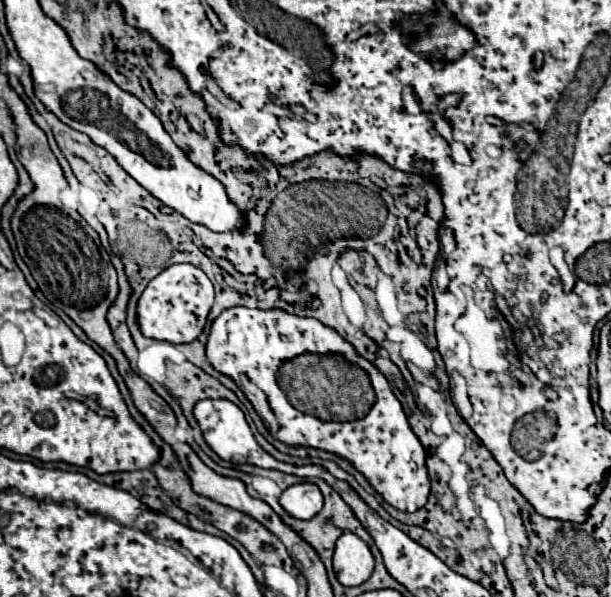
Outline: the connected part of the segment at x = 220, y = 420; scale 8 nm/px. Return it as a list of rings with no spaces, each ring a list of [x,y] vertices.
[[[202,399],[198,401],[198,405],[194,405],[192,409],[194,413],[194,419],[198,421],[200,429],[202,429],[202,435],[204,435],[204,441],[208,443],[208,447],[224,461],[230,461],[230,463],[236,463],[236,465],[244,465],[244,463],[250,463],[250,465],[256,465],[256,467],[262,467],[262,469],[276,469],[276,471],[282,471],[282,473],[290,473],[290,475],[298,475],[298,477],[320,477],[324,479],[346,503],[348,507],[354,511],[356,515],[356,503],[360,501],[360,497],[356,495],[356,491],[344,483],[344,481],[338,481],[334,479],[324,467],[318,467],[318,465],[304,465],[304,467],[296,467],[296,465],[288,465],[288,463],[280,463],[276,461],[272,455],[268,455],[264,449],[260,449],[260,445],[256,443],[246,419],[244,419],[244,413],[228,399]]]

